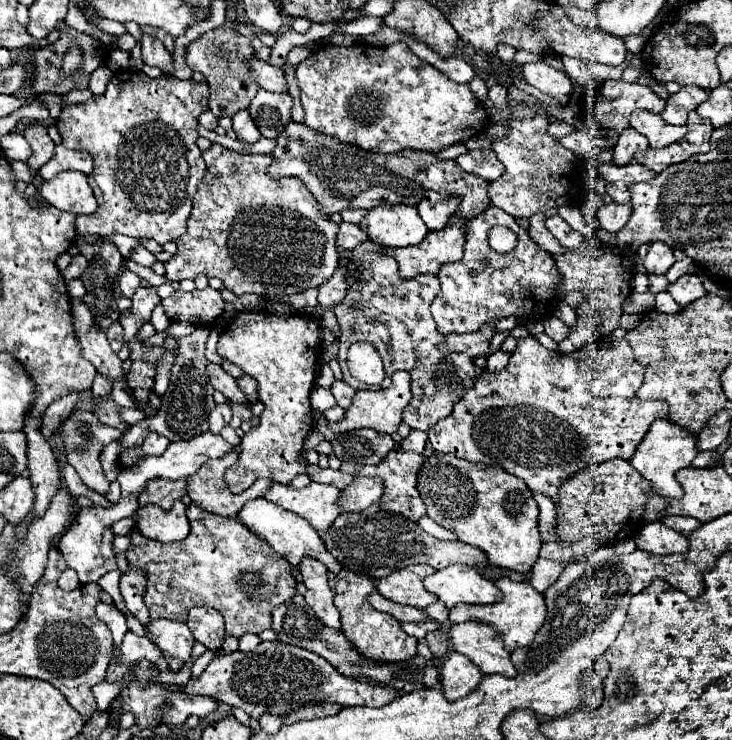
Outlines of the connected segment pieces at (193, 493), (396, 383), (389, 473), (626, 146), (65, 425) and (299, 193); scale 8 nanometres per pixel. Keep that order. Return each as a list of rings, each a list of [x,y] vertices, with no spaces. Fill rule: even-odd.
[[[230,451],[222,459],[206,461],[194,475],[188,477],[188,497],[200,509],[222,517],[236,517],[246,501],[258,499],[266,493],[266,489],[272,483],[268,479],[258,479],[252,487],[248,487],[240,495],[230,493],[224,483],[224,469],[228,469],[234,461],[236,461],[236,453]]]
[[[396,371],[392,375],[392,385],[388,389],[380,389],[380,391],[356,391],[356,397],[354,397],[350,409],[344,411],[344,419],[332,423],[330,427],[334,429],[334,433],[362,429],[362,427],[372,427],[378,433],[392,435],[392,433],[396,433],[396,429],[398,429],[398,425],[402,421],[402,411],[410,403],[410,399],[412,399],[412,393],[410,393],[410,375],[406,371]]]
[[[392,449],[390,455],[386,459],[382,459],[378,465],[358,465],[358,463],[342,463],[340,471],[342,473],[350,473],[350,475],[366,475],[366,477],[380,477],[384,483],[384,493],[380,497],[380,509],[382,511],[390,511],[396,515],[402,515],[414,523],[420,521],[422,515],[426,515],[426,507],[424,501],[418,493],[418,485],[416,485],[416,477],[424,465],[426,457],[418,455],[414,451],[402,451],[402,449]]]
[[[626,129],[626,131],[618,137],[618,143],[616,143],[614,151],[612,151],[612,155],[614,155],[612,161],[614,161],[616,165],[626,165],[626,163],[632,161],[634,153],[644,151],[644,149],[648,149],[646,137],[640,135],[638,131],[634,131],[634,129]]]
[[[74,410],[68,415],[66,421],[62,421],[62,425],[58,429],[58,435],[60,435],[62,443],[64,443],[64,453],[66,453],[68,463],[78,471],[78,475],[84,481],[84,485],[88,485],[90,489],[94,489],[98,493],[106,493],[108,487],[110,487],[110,483],[108,483],[108,479],[102,473],[100,455],[104,445],[117,440],[122,435],[120,430],[100,425],[100,421],[93,412]],[[70,453],[74,453],[74,455],[70,455]]]
[[[218,143],[202,153],[206,173],[194,195],[192,213],[186,223],[186,233],[176,239],[176,255],[164,263],[170,281],[196,279],[198,275],[218,277],[224,287],[236,295],[292,295],[304,289],[318,287],[328,281],[338,267],[336,233],[338,225],[320,213],[318,203],[308,193],[304,183],[294,177],[272,179],[264,169],[272,163],[272,155],[236,153]]]

